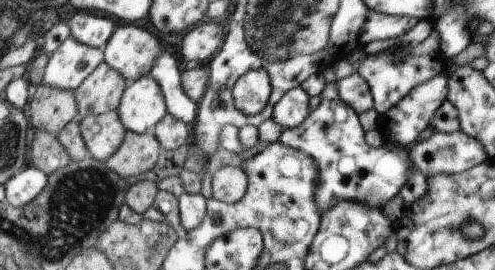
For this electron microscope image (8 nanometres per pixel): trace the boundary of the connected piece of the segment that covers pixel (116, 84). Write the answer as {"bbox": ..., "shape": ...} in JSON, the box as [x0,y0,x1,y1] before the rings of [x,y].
{"bbox":[75,62,126,118],"shape":[[[102,62],[84,79],[80,88],[75,90],[79,101],[80,118],[85,115],[102,115],[116,111],[122,94],[126,90],[126,80],[121,73]]]}

